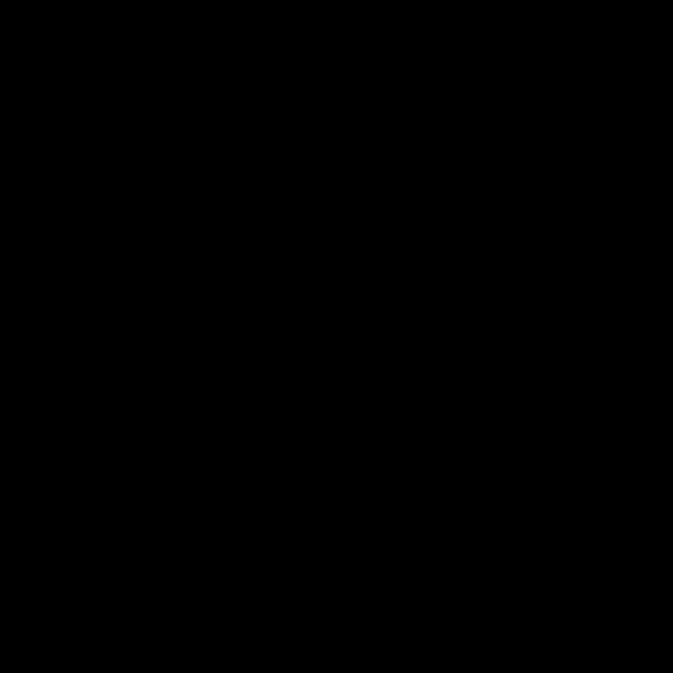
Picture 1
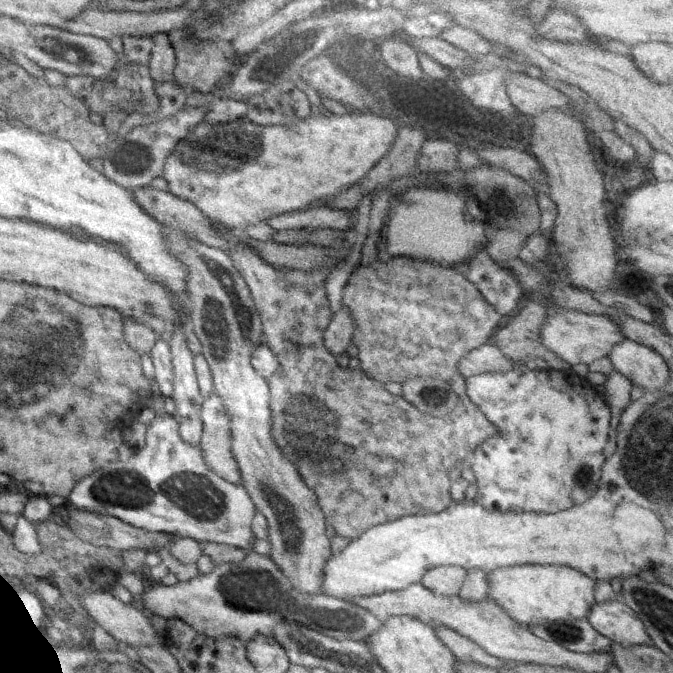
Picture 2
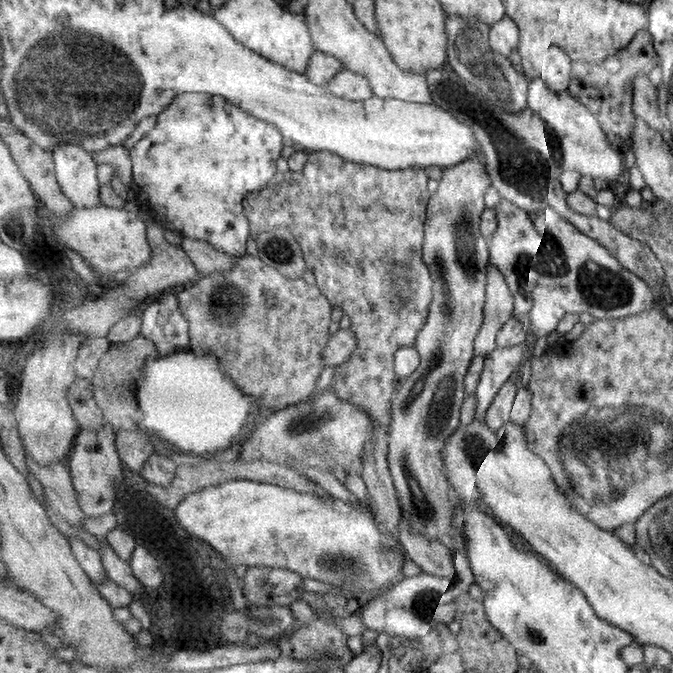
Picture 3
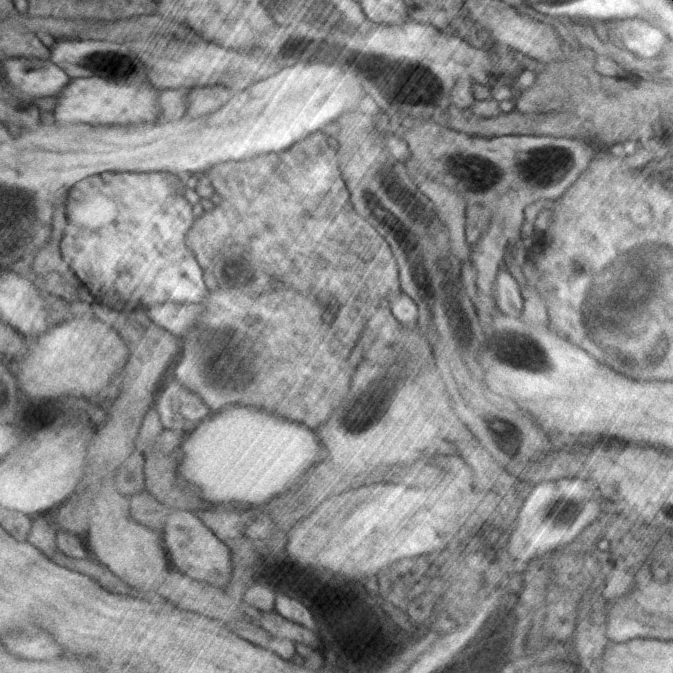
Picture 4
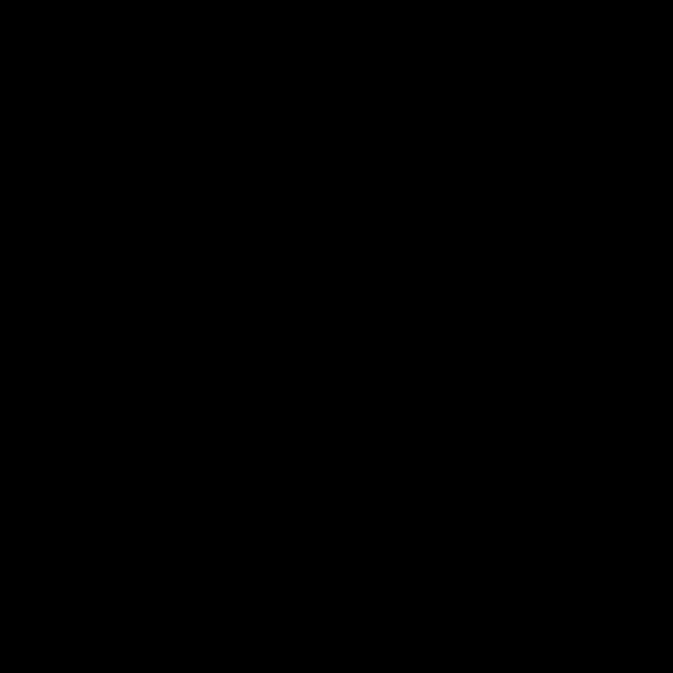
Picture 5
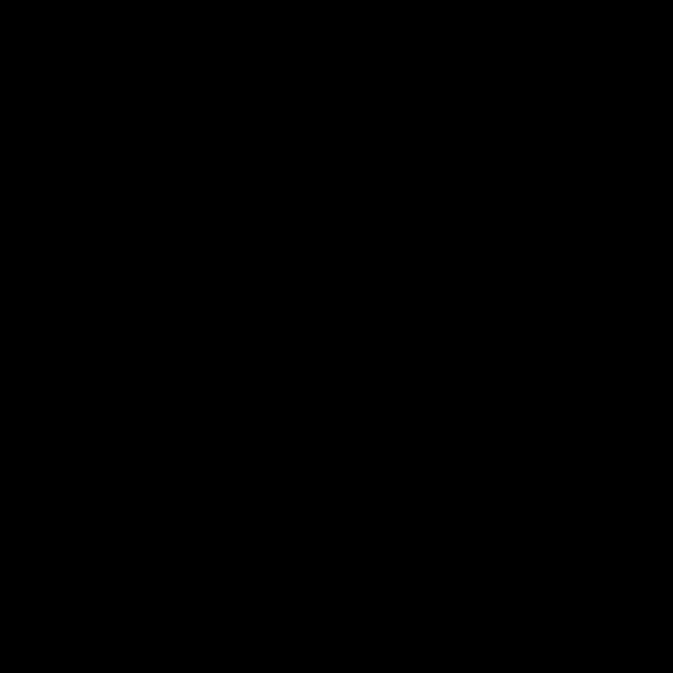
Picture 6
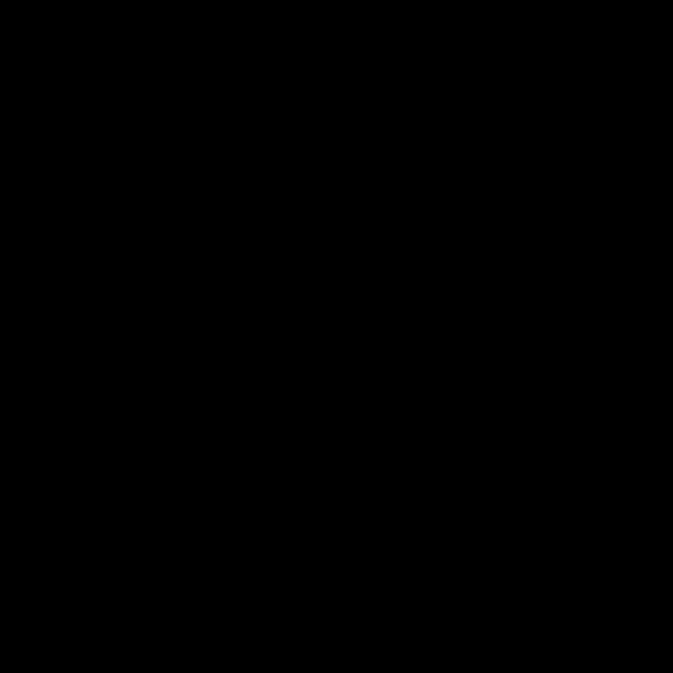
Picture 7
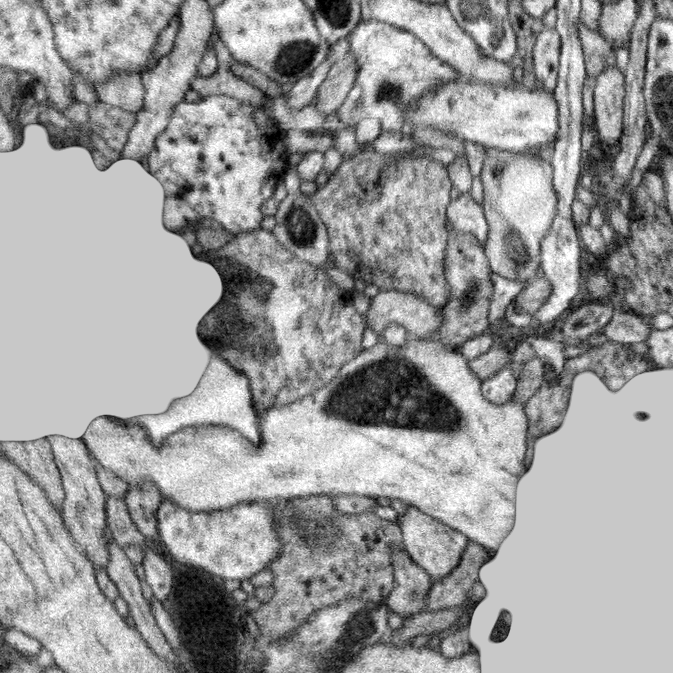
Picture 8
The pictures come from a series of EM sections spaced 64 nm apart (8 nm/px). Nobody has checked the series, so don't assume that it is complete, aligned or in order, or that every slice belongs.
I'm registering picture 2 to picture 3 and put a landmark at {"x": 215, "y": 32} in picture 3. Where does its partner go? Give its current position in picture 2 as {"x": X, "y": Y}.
{"x": 592, "y": 562}

